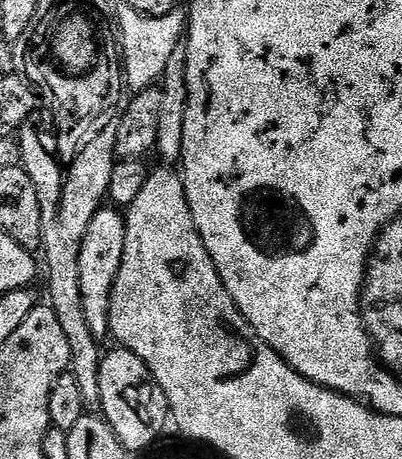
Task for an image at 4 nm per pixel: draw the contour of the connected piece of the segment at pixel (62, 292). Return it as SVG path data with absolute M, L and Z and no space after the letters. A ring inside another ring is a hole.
M25 127L18 134L20 146L20 161L25 171L34 179L34 187L38 187L38 203L42 203L42 243L40 249L44 253L42 265L48 268L48 297L47 304L52 306L54 315L58 315L58 324L66 339L70 342L72 364L70 371L74 379L78 379L78 388L82 391L82 403L85 410L100 409L100 358L102 356L101 342L90 331L86 323L86 315L82 311L82 286L80 286L78 258L82 252L82 238L86 236L86 227L90 227L90 219L105 204L110 187L110 175L116 151L116 143L102 145L100 137L92 141L90 149L78 159L68 187L60 185L58 169L44 155L36 155L36 145L30 145L30 127ZM36 159L40 163L34 163Z

